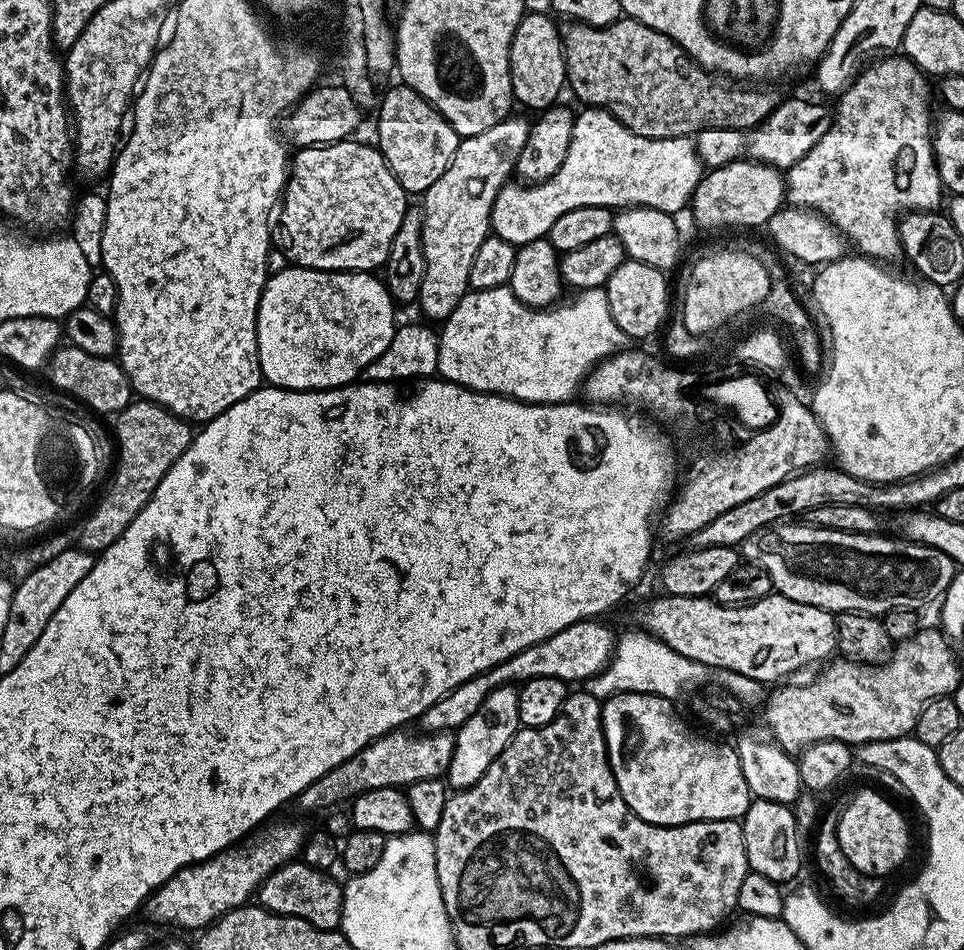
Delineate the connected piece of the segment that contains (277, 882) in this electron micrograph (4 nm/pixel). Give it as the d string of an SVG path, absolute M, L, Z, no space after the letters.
M303 862L284 864L269 874L258 889L259 907L283 916L297 916L327 932L339 929L344 909L344 889L332 874L319 872Z

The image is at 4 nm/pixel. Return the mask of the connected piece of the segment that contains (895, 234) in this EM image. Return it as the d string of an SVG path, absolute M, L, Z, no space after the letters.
M888 54L880 59L872 62L877 62L877 64L869 63L861 71L860 75L843 92L839 93L837 100L840 101L834 104L834 115L830 130L822 138L822 142L818 142L818 146L814 146L814 150L810 150L810 154L806 154L806 158L800 159L793 168L787 169L784 186L786 189L786 200L791 207L806 208L825 216L841 232L845 241L852 243L853 240L856 243L855 251L859 255L869 257L877 262L892 262L888 260L894 259L895 256L899 257L902 252L898 218L906 212L930 212L939 209L942 201L945 199L946 189L936 169L936 155L932 153L932 136L930 133L934 128L934 111L932 112L932 96L928 93L929 77L919 71L916 65L903 54Z

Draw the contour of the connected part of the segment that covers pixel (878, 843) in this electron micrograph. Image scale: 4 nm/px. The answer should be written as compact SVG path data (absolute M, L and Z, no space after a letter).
M860 792L840 812L840 820L836 823L838 846L842 846L842 854L850 858L850 862L858 871L867 876L887 878L908 856L908 824L904 816L880 792Z

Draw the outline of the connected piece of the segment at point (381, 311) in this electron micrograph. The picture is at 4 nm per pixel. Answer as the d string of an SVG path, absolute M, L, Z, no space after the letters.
M287 266L269 275L258 302L256 333L260 375L271 387L310 392L342 388L357 379L394 338L397 305L383 279L372 272L323 272L317 268Z

